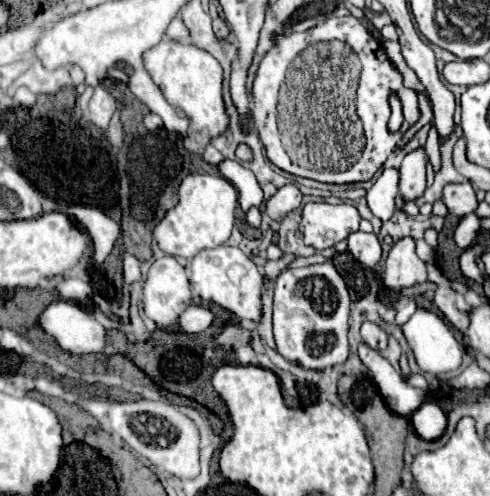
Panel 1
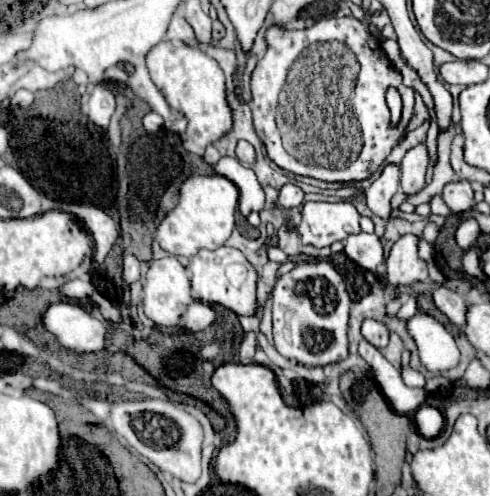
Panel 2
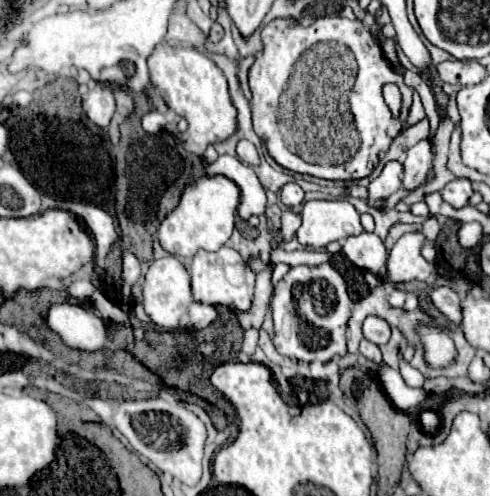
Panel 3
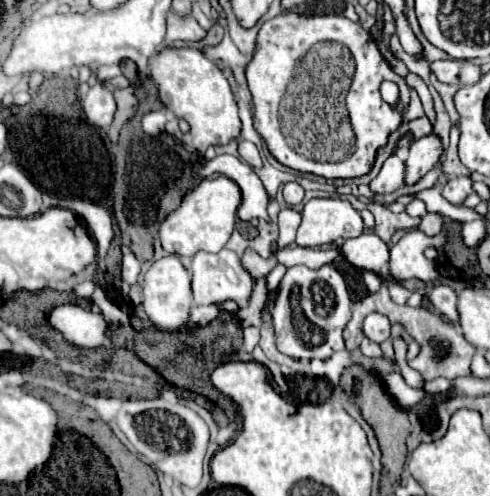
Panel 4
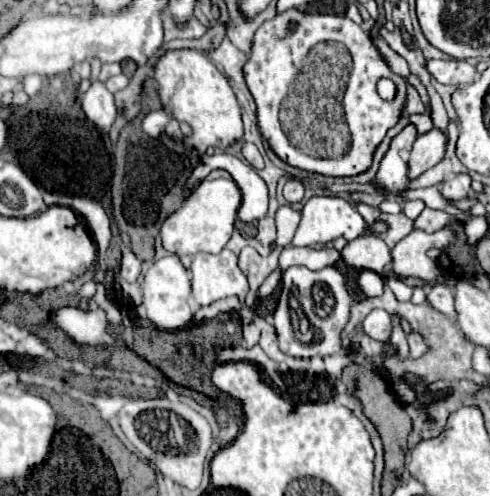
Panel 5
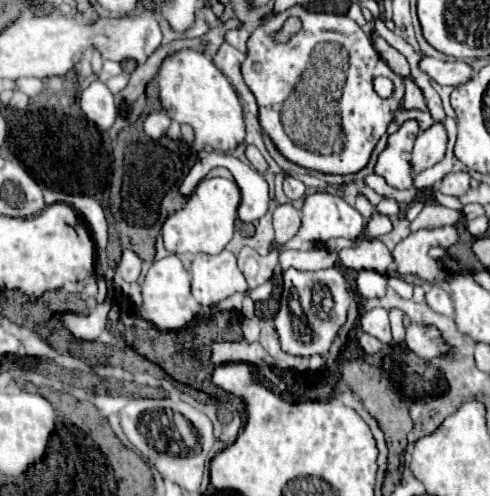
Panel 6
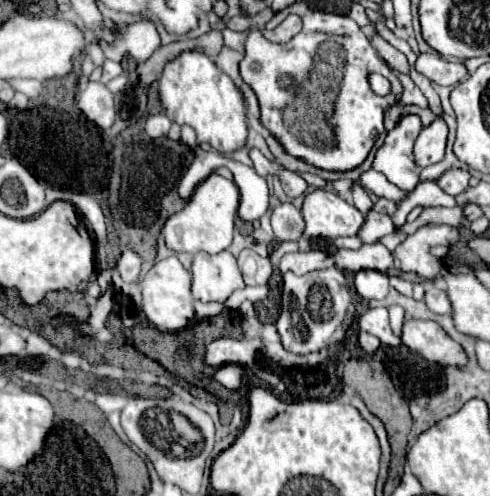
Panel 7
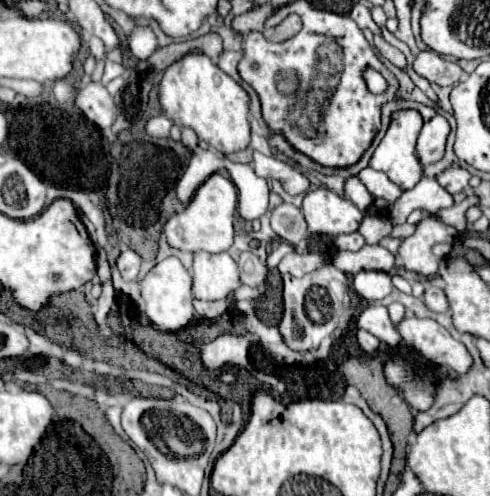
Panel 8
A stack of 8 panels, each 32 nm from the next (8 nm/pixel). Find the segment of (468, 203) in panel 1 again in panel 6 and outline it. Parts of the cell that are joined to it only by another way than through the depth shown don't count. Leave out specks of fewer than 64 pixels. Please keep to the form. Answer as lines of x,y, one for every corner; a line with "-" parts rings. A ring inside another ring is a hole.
454,172
454,174
448,174
440,184
438,184
438,190
446,196
454,196
454,198
460,198
464,196
468,190
470,190
470,174
468,172

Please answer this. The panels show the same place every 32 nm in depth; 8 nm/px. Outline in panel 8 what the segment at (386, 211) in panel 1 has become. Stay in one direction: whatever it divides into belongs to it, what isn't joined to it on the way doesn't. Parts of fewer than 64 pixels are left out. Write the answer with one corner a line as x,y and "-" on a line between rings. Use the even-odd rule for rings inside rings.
416,110
396,112
384,140
380,142
380,146
376,148
370,160
370,168
384,172
398,188
404,188
404,190
414,188
422,178
422,164
420,160
416,160
416,140
418,140
420,128
422,128
422,116

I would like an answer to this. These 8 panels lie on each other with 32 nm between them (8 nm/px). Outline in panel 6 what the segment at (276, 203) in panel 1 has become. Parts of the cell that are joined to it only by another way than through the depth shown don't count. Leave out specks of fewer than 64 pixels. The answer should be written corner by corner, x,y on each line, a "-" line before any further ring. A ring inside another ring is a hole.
288,178
284,182
284,194
288,200
300,200
304,196
304,192
306,192
306,186
298,178

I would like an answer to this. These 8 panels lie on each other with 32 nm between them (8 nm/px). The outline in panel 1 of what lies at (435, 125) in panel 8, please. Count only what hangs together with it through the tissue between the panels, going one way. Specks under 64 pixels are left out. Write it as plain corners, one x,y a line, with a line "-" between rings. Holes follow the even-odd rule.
414,150
406,154
400,166
400,196
404,202
418,200
426,190
426,152

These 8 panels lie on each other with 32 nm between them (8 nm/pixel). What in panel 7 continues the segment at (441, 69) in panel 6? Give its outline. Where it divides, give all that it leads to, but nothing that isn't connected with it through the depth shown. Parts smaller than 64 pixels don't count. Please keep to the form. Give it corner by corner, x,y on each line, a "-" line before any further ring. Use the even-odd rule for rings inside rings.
420,54
416,70
440,86
456,86
468,76
468,68
464,66
464,62
450,62
432,54

